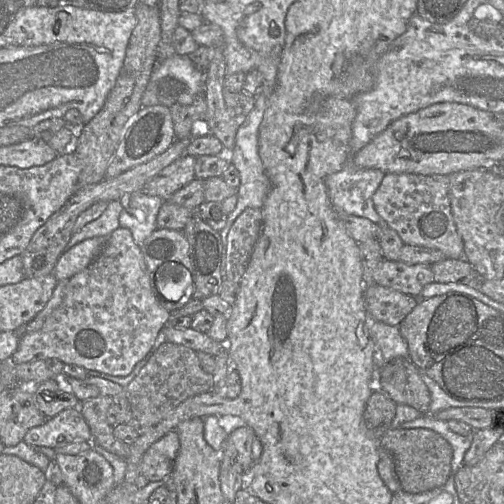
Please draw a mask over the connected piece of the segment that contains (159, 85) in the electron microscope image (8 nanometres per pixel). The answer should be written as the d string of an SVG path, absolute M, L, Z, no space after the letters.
M171 55L157 62L142 95L141 106L190 105L201 94L204 94L204 73L196 69L187 56Z

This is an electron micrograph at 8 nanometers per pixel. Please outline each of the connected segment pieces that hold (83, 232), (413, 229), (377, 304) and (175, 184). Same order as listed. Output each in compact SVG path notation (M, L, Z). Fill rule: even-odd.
M118 200L108 203L100 217L85 225L81 230L72 233L68 248L94 237L108 237L119 225L119 215L123 207Z
M386 173L372 200L380 217L394 229L404 244L438 249L446 258L464 258L464 244L453 219L449 175Z
M376 284L364 288L363 298L367 316L391 326L400 326L418 304L414 296Z
M184 155L180 157L151 178L142 187L141 192L168 200L175 192L195 178L195 162L194 156Z

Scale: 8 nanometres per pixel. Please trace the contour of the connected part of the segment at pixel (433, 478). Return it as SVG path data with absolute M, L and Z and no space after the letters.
M389 429L379 442L392 455L401 489L407 493L419 494L439 488L451 474L452 447L430 429Z

